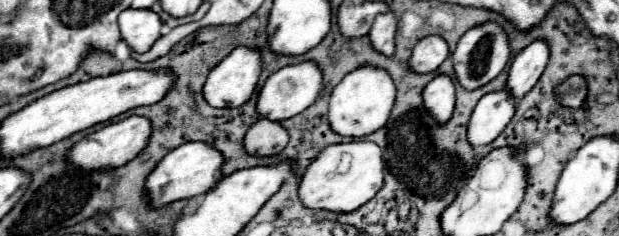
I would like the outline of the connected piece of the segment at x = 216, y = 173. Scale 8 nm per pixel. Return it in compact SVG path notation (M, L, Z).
M187 142L179 146L177 150L169 152L157 168L147 176L147 198L151 206L167 206L169 202L193 198L197 194L205 194L215 186L215 182L221 178L221 166L225 164L225 158L221 158L219 150L213 150L207 142Z

